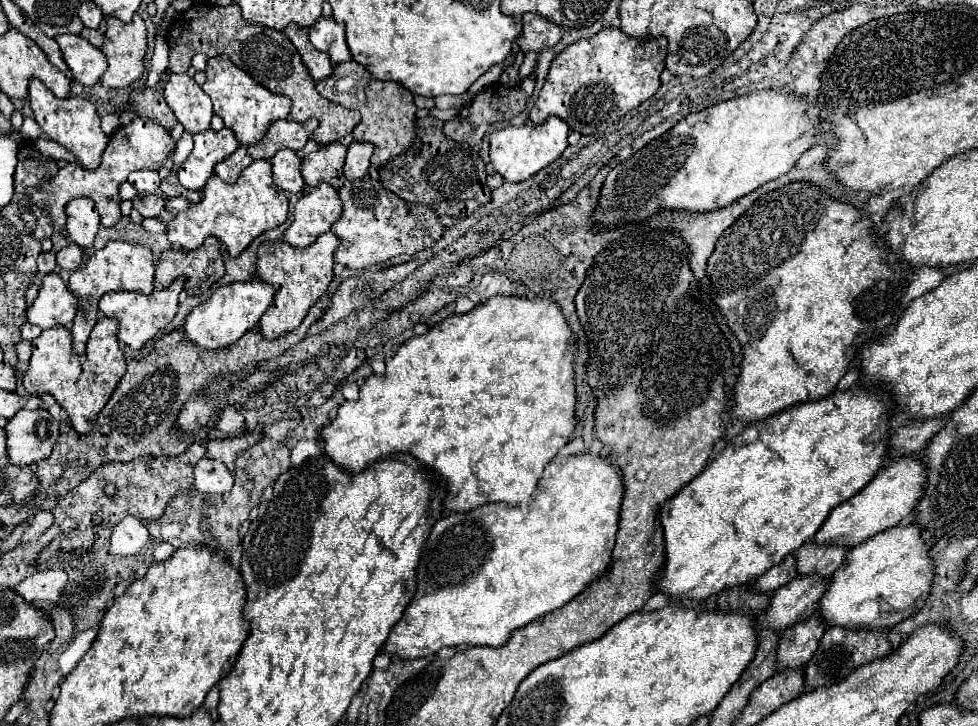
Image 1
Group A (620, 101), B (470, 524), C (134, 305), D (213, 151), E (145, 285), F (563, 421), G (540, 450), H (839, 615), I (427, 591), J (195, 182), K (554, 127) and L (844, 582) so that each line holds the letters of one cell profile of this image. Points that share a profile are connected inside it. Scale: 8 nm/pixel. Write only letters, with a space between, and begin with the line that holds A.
A
B I
C
D J
E
F G
H L
K

